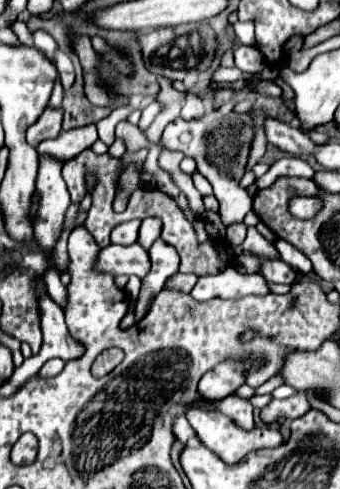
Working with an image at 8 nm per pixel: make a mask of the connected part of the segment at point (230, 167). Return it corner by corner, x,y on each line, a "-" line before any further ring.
217,112
211,116
205,116
201,120
191,120
191,122
177,118
167,126
167,130
161,138
163,148
179,150
185,156
193,156
197,160
197,170
211,182
213,194
221,204
219,216
225,226
243,222
245,214
253,208
253,200
239,186
239,180
245,172
251,138
253,138
253,132
251,132
249,118
245,114
241,114
241,116
233,114
227,122
227,120
221,120
221,116

